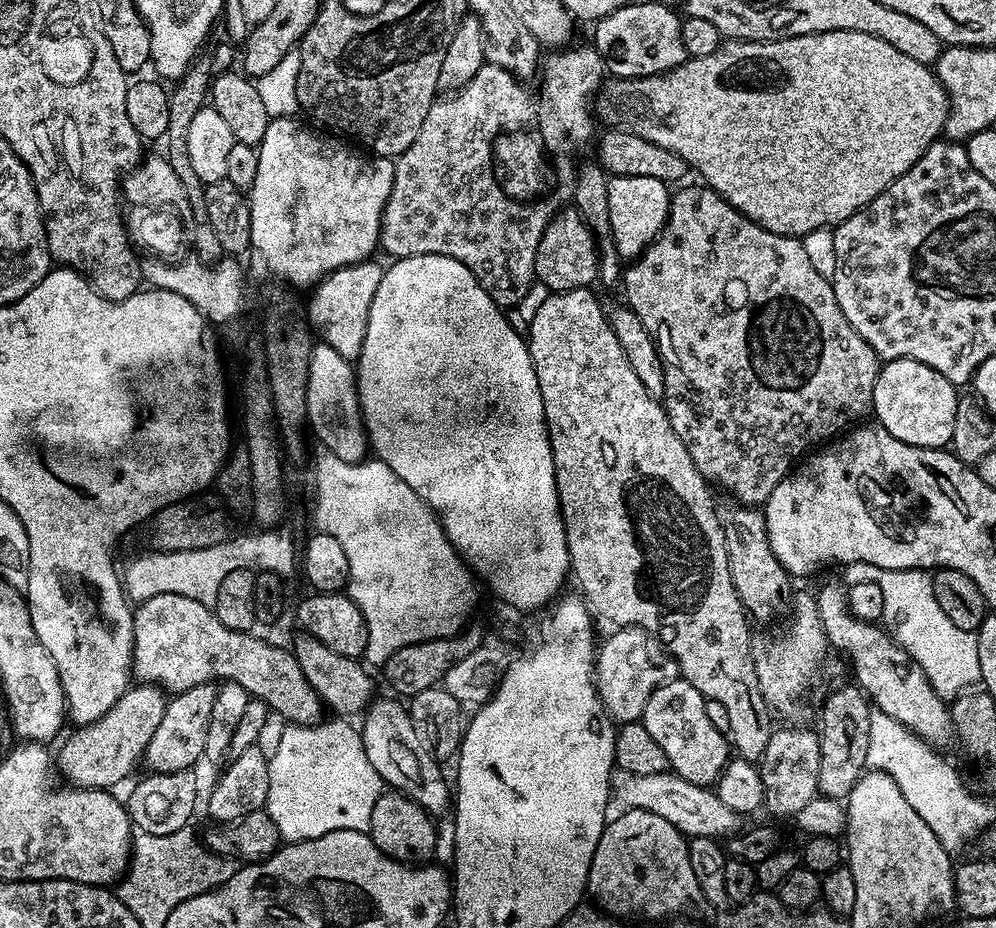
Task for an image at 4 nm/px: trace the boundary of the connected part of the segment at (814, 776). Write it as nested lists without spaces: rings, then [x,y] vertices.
[[[784,726],[784,729],[775,729],[767,743],[764,756],[760,761],[761,776],[764,786],[764,805],[767,811],[780,818],[792,818],[806,806],[819,793],[818,762],[820,761],[819,735],[812,729],[792,728],[796,726]]]

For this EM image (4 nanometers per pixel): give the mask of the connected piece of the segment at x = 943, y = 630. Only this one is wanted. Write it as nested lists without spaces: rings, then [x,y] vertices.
[[[849,564],[843,572],[843,579],[848,582],[878,582],[884,599],[883,627],[890,630],[892,639],[910,654],[914,662],[918,662],[918,666],[922,666],[930,686],[934,686],[945,702],[969,691],[975,685],[972,683],[980,680],[976,633],[958,630],[958,626],[942,614],[942,606],[938,606],[938,598],[934,598],[931,577],[925,571],[919,568],[886,570],[872,564]]]

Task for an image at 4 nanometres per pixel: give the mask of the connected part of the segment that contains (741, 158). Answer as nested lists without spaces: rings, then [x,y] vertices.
[[[834,30],[833,32],[819,32],[813,36],[795,36],[794,38],[782,38],[781,40],[728,40],[721,43],[721,46],[714,54],[708,54],[706,58],[691,58],[684,61],[677,68],[670,69],[663,76],[643,76],[637,80],[621,80],[619,78],[611,81],[613,84],[607,85],[608,97],[604,100],[604,112],[608,115],[609,125],[627,126],[631,131],[637,132],[642,138],[646,138],[646,142],[654,142],[654,146],[662,146],[662,150],[670,150],[674,154],[678,154],[678,158],[682,158],[688,164],[689,169],[693,173],[700,172],[700,176],[707,187],[713,188],[716,193],[721,196],[730,206],[734,206],[746,218],[750,218],[758,226],[762,226],[766,230],[770,230],[774,234],[782,234],[783,236],[795,236],[803,238],[807,232],[813,232],[819,228],[831,229],[833,226],[840,224],[846,218],[850,218],[858,210],[862,210],[870,201],[878,194],[882,194],[882,190],[886,190],[892,183],[902,174],[906,174],[906,170],[910,170],[910,166],[914,166],[914,162],[918,162],[918,158],[922,158],[922,154],[926,154],[926,150],[931,144],[937,143],[941,139],[944,124],[948,120],[948,92],[940,84],[940,79],[936,77],[935,71],[929,65],[918,62],[914,58],[910,58],[910,54],[902,54],[902,50],[894,50],[894,46],[890,46],[890,42],[886,42],[882,38],[874,38],[874,34],[862,34],[861,32],[851,32],[850,30]]]

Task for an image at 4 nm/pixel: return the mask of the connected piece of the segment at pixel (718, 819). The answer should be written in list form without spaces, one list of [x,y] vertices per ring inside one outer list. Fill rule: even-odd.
[[[613,769],[611,795],[623,809],[646,809],[648,813],[658,814],[674,825],[685,837],[710,837],[725,839],[739,835],[743,831],[743,815],[724,805],[713,789],[692,782],[673,772],[662,774],[631,774],[629,771]]]

